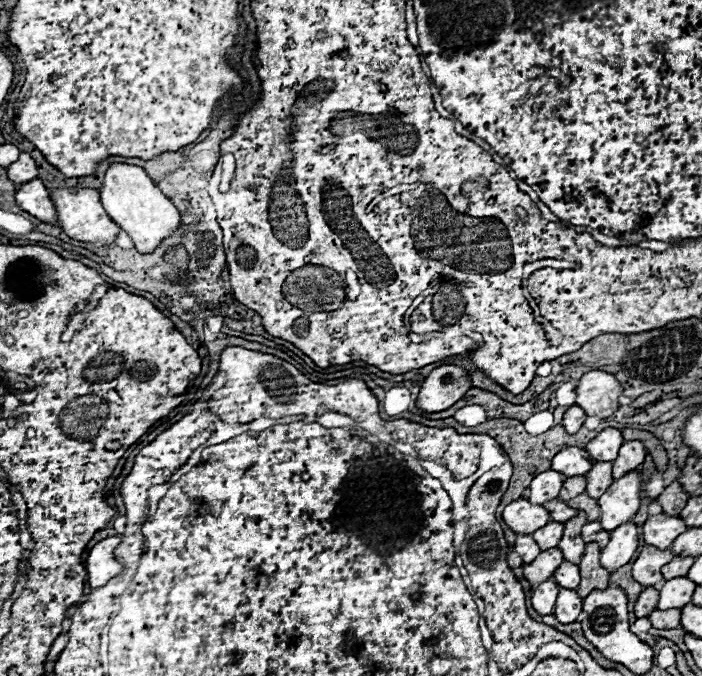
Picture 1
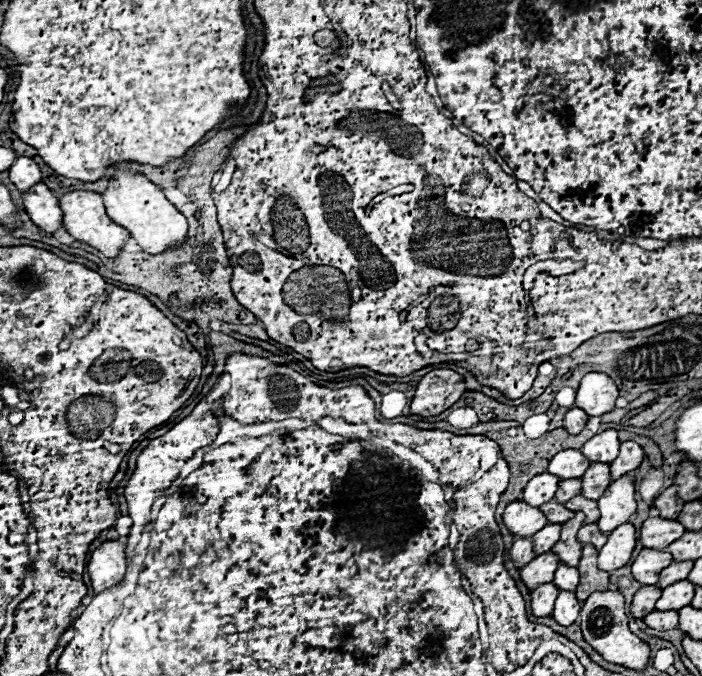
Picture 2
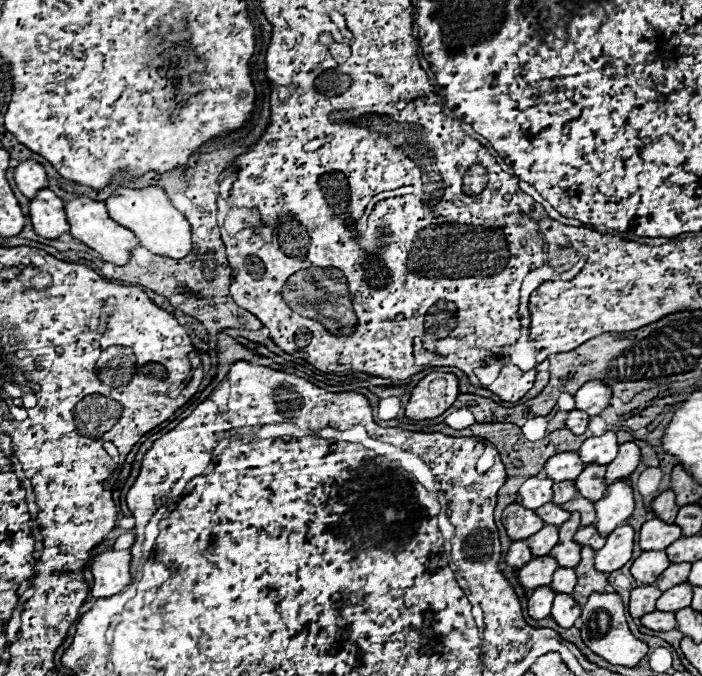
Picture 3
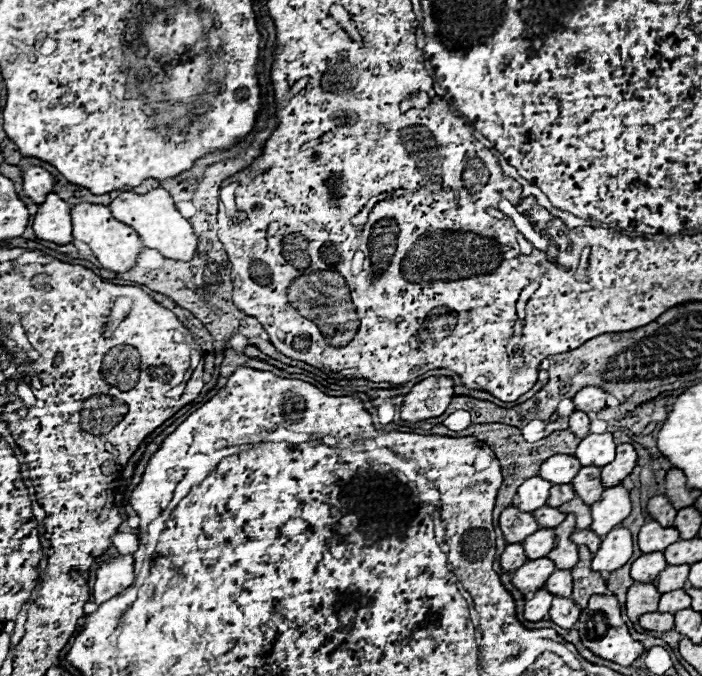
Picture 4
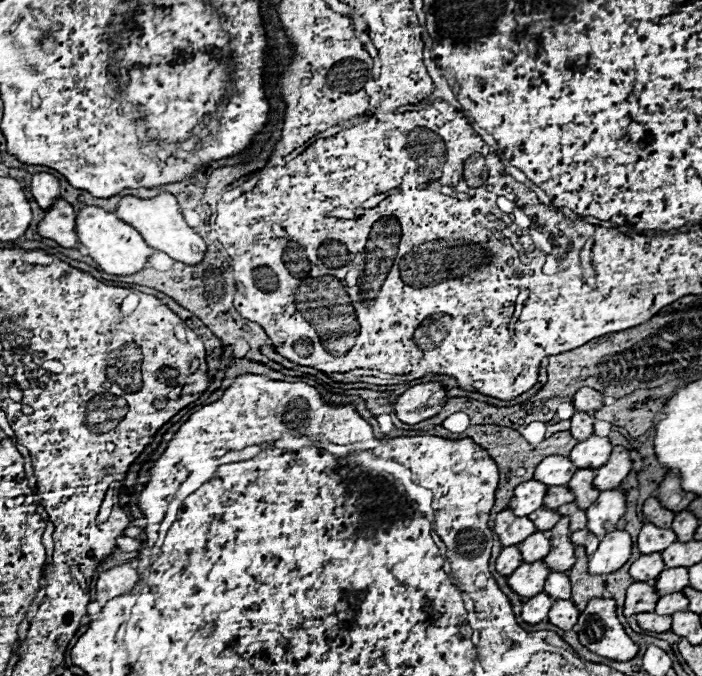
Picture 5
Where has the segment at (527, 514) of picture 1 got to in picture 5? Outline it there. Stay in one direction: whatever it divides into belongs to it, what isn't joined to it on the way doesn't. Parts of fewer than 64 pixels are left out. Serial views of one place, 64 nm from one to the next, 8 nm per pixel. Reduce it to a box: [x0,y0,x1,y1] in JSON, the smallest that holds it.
[494,510,536,546]

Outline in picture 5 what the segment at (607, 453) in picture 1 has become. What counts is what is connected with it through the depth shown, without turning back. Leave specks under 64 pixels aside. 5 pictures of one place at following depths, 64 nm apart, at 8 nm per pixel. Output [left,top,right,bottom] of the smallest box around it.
[568,436,614,468]

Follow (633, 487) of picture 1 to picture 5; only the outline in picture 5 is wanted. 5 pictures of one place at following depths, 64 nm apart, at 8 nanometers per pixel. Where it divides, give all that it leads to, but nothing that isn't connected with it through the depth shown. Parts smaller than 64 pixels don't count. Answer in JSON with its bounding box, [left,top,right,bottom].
[586,490,626,536]

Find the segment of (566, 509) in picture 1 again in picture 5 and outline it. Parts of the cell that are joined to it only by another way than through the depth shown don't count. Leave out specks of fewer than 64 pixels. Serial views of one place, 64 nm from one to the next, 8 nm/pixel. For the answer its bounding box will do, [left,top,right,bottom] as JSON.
[528,508,560,532]

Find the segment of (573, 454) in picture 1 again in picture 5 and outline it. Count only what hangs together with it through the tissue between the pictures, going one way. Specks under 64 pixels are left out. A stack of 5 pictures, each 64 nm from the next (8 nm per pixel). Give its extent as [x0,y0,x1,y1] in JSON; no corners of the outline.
[534,456,578,486]

